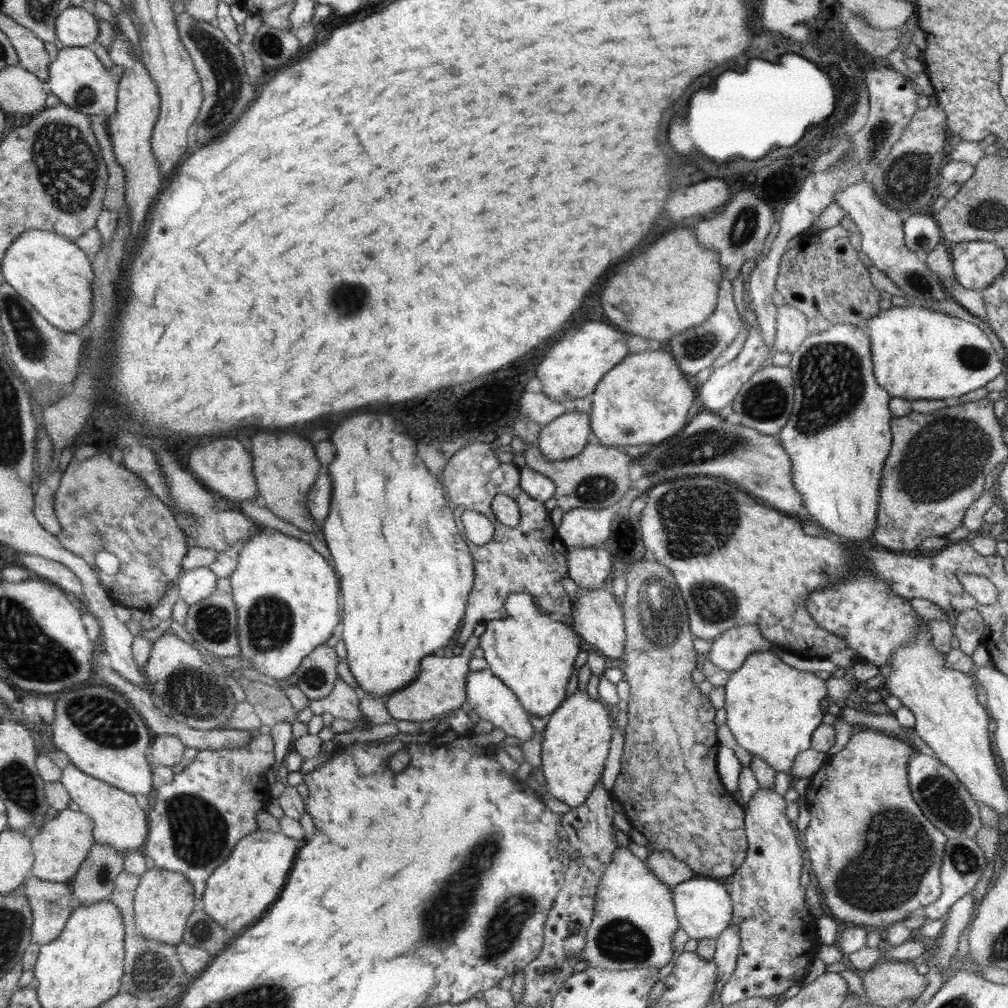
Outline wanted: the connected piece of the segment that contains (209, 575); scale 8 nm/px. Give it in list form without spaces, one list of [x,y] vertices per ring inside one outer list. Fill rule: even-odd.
[[[209,567],[183,570],[177,585],[179,598],[187,604],[196,604],[215,591],[217,576]]]

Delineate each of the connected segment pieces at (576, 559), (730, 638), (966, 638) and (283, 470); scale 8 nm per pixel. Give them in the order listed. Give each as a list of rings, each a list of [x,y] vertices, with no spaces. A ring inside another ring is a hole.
[[[565,547],[569,577],[586,590],[608,586],[612,577],[612,556],[602,547]]]
[[[755,624],[732,627],[713,639],[706,658],[718,668],[732,672],[738,670],[753,652],[772,651],[774,643],[766,640]]]
[[[968,609],[952,616],[953,635],[958,638],[959,649],[972,656],[976,646],[982,643],[987,629],[978,610]]]
[[[260,430],[252,436],[250,452],[252,452],[253,473],[261,503],[276,516],[295,524],[306,534],[310,532],[316,534],[316,528],[320,528],[322,524],[317,524],[311,517],[307,507],[307,496],[322,466],[314,456],[312,444],[296,434],[284,434],[276,430],[268,434],[268,430]]]

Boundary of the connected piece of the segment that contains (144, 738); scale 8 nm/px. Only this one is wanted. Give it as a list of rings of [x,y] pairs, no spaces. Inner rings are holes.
[[[78,686],[70,692],[62,691],[56,698],[56,714],[50,727],[54,735],[54,744],[68,756],[69,763],[78,770],[134,796],[151,798],[154,794],[152,785],[154,764],[149,755],[153,735],[141,714],[120,693],[116,693],[111,688],[106,690],[106,687],[97,686],[82,688]]]

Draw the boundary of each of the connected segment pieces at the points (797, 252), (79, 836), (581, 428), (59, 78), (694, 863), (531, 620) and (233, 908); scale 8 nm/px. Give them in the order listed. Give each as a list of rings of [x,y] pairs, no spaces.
[[[841,224],[802,234],[786,249],[780,260],[775,291],[784,297],[785,304],[806,316],[811,334],[826,332],[834,324],[852,324],[866,331],[868,320],[881,310],[880,292],[872,286],[867,267],[850,244],[848,229]]]
[[[58,782],[45,783],[45,798],[51,808],[58,811],[58,816],[46,820],[42,826],[32,832],[31,849],[34,855],[32,876],[55,883],[65,883],[78,873],[80,865],[86,860],[91,846],[95,843],[93,837],[93,822],[82,811],[69,809],[71,797],[63,784]]]
[[[564,413],[544,425],[539,434],[538,447],[551,461],[576,456],[589,443],[591,420],[588,413]]]
[[[65,47],[58,51],[56,60],[49,66],[49,77],[45,82],[47,90],[57,96],[65,106],[84,114],[106,114],[115,112],[119,80],[122,78],[123,66],[114,64],[106,69],[96,57],[92,47]]]
[[[638,560],[630,564],[626,594],[620,605],[624,619],[626,640],[622,672],[630,685],[627,721],[624,730],[622,769],[610,791],[622,808],[623,825],[634,827],[644,834],[655,851],[668,851],[686,864],[695,876],[728,878],[742,866],[747,855],[743,809],[720,780],[717,772],[719,742],[714,723],[715,712],[711,700],[700,693],[692,680],[692,671],[702,657],[693,649],[693,634],[679,586],[671,572],[656,560],[650,564]]]
[[[512,593],[506,598],[507,615],[485,621],[486,629],[479,637],[484,660],[492,671],[518,697],[532,715],[548,718],[567,697],[566,686],[573,674],[574,660],[582,643],[570,623],[553,621],[528,593]]]
[[[257,829],[234,847],[228,859],[208,877],[199,906],[222,927],[234,934],[242,933],[260,920],[278,900],[294,864],[298,842],[282,832]]]

